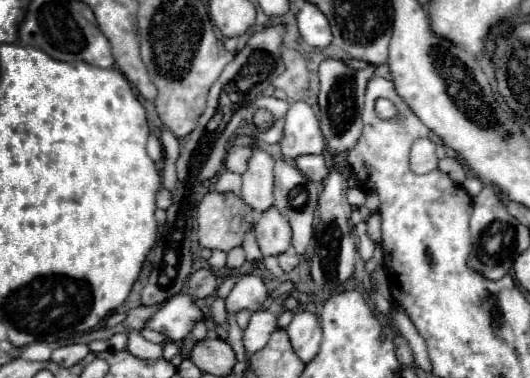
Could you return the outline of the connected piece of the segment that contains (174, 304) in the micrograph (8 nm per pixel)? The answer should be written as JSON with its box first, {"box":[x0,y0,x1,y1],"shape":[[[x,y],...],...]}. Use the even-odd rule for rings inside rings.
{"box":[149,293,205,341],"shape":[[[179,293],[169,301],[165,301],[161,309],[151,317],[149,329],[167,335],[167,339],[171,341],[183,341],[191,333],[195,323],[203,319],[205,315],[195,305],[193,297],[189,297],[187,293]]]}

